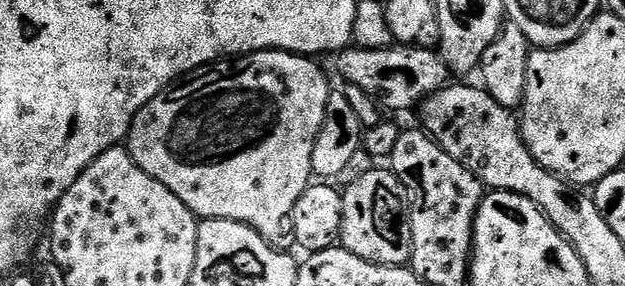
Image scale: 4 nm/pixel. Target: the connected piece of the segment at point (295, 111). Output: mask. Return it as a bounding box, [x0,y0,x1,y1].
[127,50,331,245]

